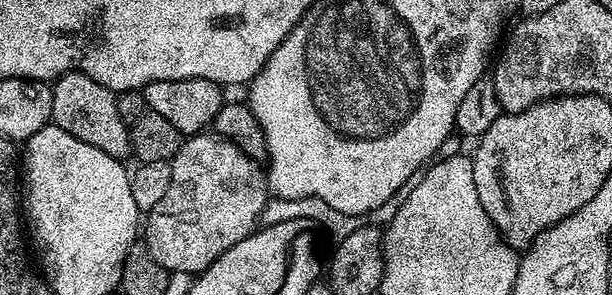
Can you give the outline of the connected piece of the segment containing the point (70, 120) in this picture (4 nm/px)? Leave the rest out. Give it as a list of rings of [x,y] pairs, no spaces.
[[[75,71],[53,82],[52,121],[68,131],[68,135],[92,143],[92,147],[100,147],[100,151],[106,151],[108,155],[119,159],[131,156],[130,131],[124,119],[120,119],[120,111],[116,111],[115,90],[96,83],[96,79],[88,75]]]

